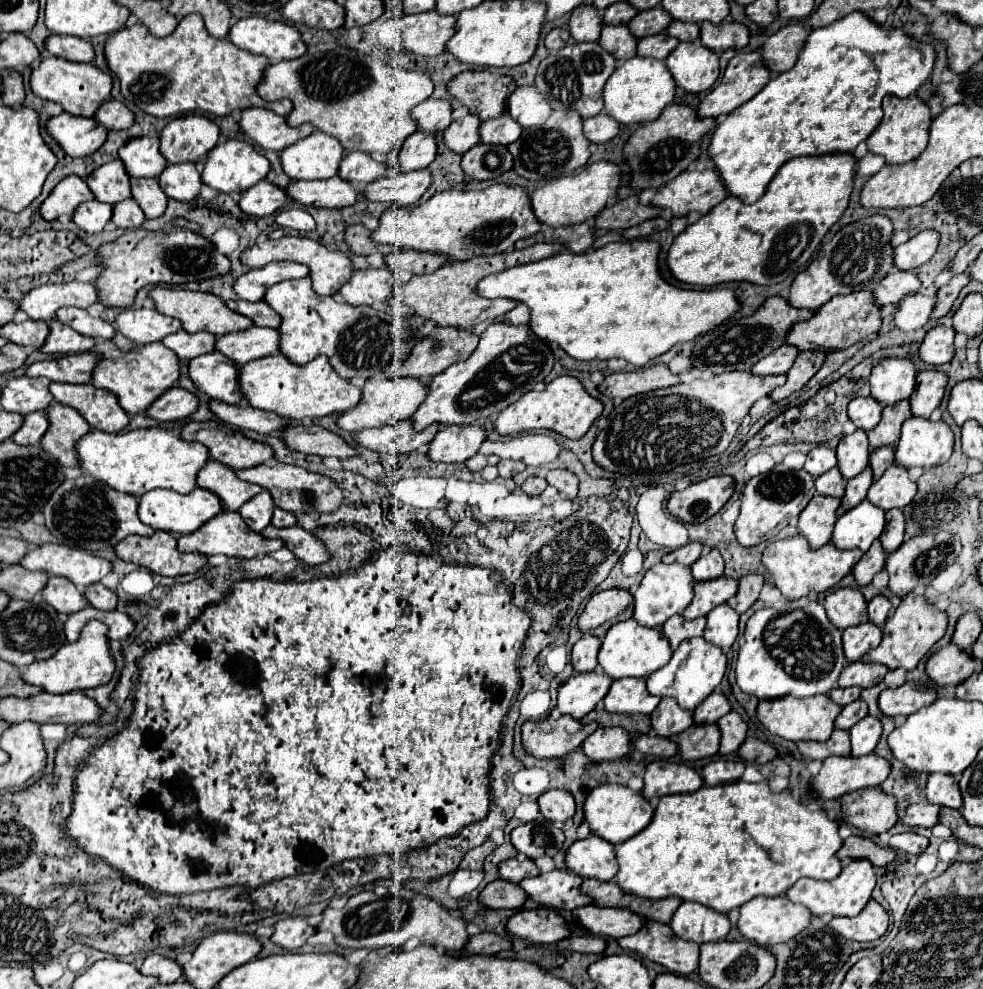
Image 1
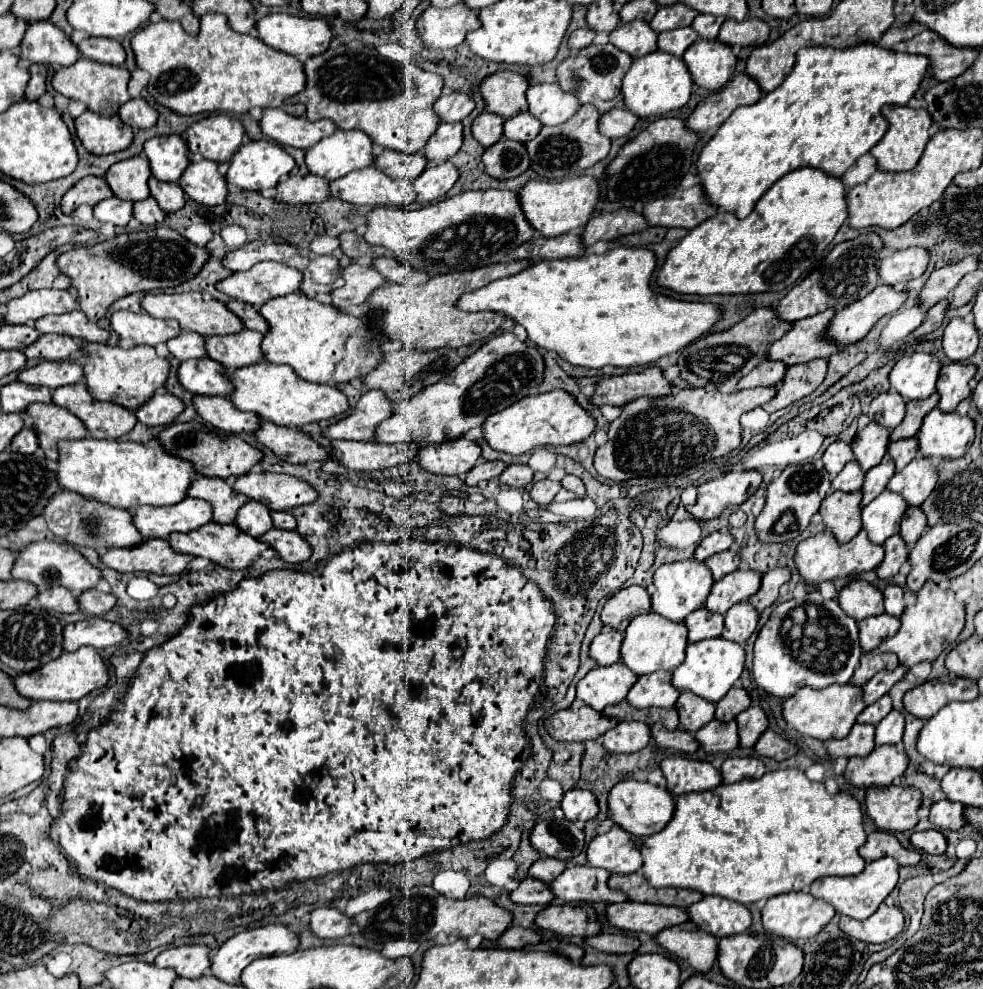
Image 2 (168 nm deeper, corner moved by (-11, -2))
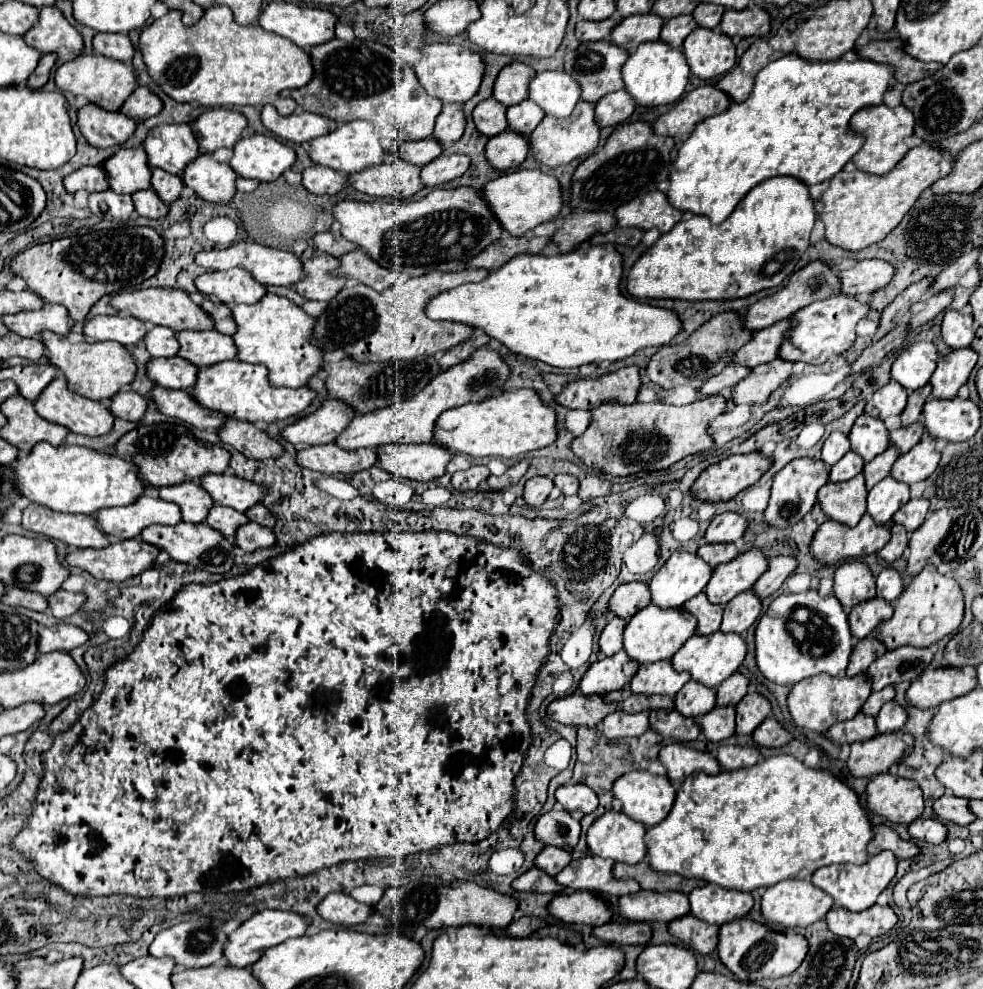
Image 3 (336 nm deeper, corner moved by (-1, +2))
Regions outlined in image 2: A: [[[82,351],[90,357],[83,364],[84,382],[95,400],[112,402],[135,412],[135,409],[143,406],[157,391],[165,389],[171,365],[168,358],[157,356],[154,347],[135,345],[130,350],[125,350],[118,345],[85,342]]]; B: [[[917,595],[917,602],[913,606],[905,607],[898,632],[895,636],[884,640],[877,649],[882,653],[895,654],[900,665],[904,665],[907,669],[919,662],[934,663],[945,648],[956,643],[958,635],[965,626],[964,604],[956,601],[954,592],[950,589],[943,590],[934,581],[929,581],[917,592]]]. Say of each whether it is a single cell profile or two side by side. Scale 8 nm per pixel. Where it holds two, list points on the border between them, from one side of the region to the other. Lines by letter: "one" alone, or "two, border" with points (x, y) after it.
A: one
B: one

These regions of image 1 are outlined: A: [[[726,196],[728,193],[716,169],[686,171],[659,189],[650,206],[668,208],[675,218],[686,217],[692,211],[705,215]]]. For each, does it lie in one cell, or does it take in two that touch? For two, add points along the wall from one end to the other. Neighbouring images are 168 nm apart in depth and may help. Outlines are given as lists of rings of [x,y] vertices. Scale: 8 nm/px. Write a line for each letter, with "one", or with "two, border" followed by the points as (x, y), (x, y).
A: one

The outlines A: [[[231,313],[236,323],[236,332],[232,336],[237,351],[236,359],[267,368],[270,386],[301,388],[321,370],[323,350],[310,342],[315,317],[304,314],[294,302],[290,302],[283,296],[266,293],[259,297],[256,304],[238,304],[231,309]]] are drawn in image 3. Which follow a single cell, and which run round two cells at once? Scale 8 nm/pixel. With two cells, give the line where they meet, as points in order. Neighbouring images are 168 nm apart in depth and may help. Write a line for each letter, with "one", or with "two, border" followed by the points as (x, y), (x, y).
A: one

